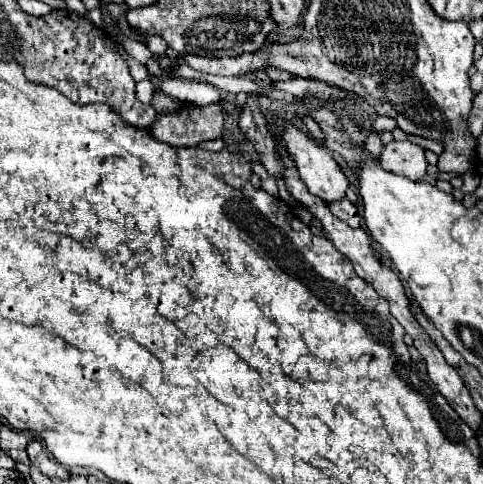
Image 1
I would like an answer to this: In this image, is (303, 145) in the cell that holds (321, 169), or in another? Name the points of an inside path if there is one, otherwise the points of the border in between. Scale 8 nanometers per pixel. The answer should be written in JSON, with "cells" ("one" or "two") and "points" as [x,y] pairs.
{"cells":"one","points":[[316,158]]}

